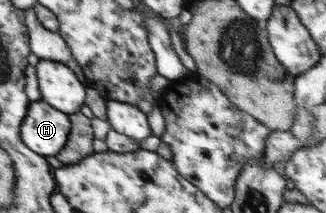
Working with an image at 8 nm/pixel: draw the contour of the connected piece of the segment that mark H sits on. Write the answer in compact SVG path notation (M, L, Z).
M32 101L22 126L25 144L43 156L58 156L72 131L70 115L48 102Z

